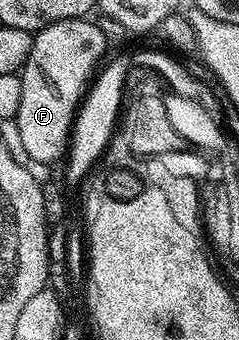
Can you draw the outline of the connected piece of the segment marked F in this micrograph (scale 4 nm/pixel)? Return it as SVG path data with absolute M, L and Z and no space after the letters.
M79 18L49 24L33 33L33 38L28 62L20 73L22 93L16 119L24 150L28 150L36 162L53 165L54 160L67 155L76 113L99 67L98 59L106 52L106 36L90 18Z

